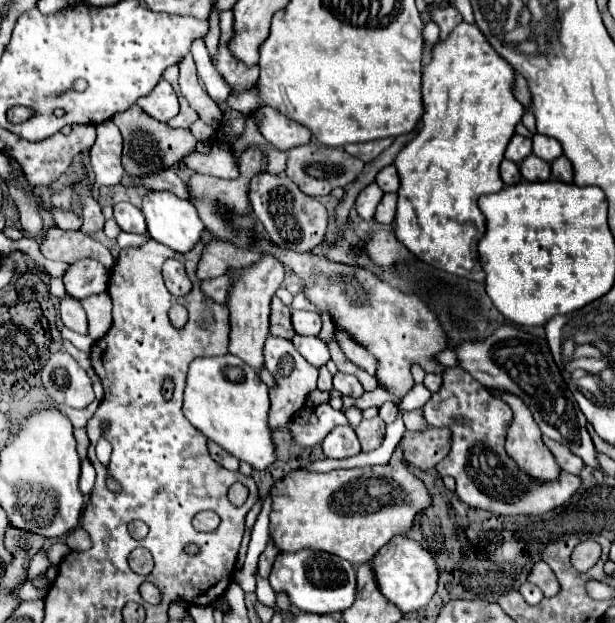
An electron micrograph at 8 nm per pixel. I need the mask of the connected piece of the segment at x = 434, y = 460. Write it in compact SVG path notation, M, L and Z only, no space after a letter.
M448 426L428 428L424 432L404 432L400 440L404 460L418 470L432 470L448 456L450 444L452 432Z

